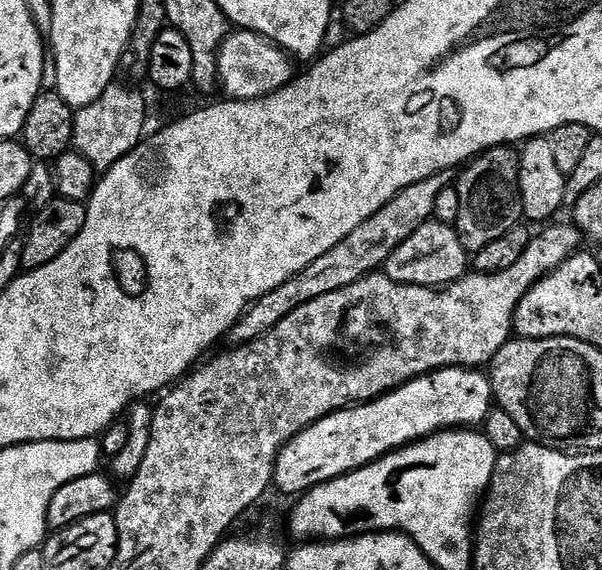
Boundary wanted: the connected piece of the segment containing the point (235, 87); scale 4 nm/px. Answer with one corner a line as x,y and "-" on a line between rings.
251,30
232,31
223,42
218,56
220,89
232,101
261,99
288,85
295,76
294,61
278,45

